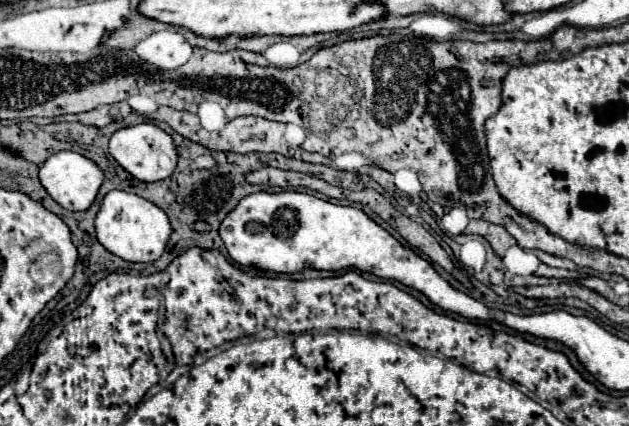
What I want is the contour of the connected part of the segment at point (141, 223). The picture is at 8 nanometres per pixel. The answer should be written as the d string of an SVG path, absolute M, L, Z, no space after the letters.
M111 190L109 194L105 194L97 212L95 234L101 246L127 262L153 262L163 254L167 246L167 240L171 236L171 224L167 214L153 202L123 190Z

